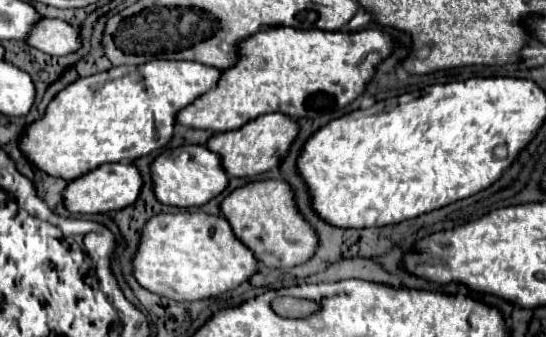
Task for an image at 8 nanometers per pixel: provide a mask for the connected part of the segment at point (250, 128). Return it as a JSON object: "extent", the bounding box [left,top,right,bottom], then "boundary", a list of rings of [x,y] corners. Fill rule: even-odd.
{"extent":[207,114,299,178],"boundary":[[[265,114],[265,116],[255,118],[253,122],[247,122],[239,130],[231,130],[231,132],[213,136],[207,142],[207,146],[213,152],[221,154],[223,168],[227,170],[229,176],[255,178],[259,174],[265,174],[265,172],[277,168],[283,162],[283,158],[289,154],[291,144],[297,140],[297,134],[299,134],[297,120],[293,120],[285,114]]]}

